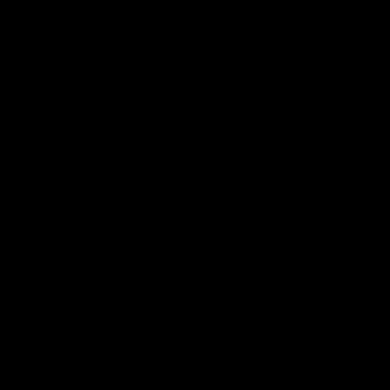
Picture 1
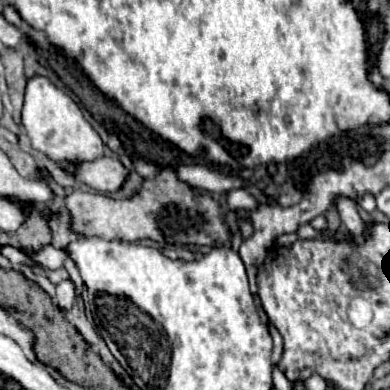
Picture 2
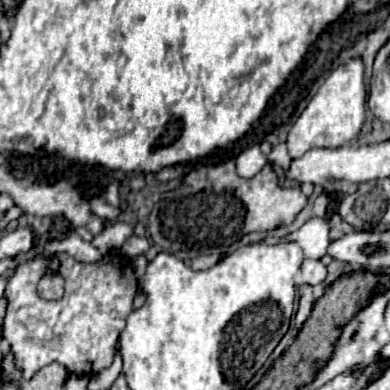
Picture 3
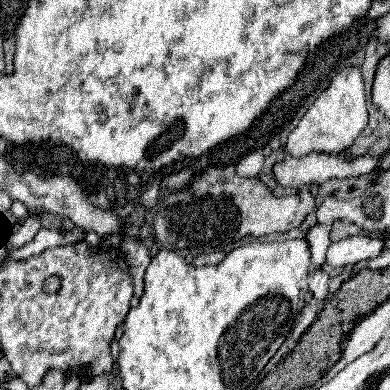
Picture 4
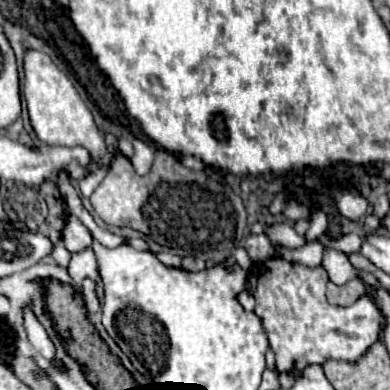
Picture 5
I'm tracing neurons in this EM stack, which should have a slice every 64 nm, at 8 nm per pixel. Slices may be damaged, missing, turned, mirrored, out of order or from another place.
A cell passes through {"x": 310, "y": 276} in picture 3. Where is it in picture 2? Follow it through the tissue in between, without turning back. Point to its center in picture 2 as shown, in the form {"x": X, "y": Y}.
{"x": 66, "y": 291}

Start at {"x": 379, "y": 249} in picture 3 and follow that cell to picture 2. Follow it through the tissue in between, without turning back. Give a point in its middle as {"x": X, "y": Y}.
{"x": 51, "y": 258}

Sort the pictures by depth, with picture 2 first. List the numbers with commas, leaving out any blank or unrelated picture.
2, 4, 3, 5

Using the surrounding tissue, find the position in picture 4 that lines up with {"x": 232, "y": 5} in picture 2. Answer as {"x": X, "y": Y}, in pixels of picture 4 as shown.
{"x": 157, "y": 5}

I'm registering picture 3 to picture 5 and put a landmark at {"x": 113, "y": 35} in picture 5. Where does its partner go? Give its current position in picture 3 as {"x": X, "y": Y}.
{"x": 276, "y": 35}

